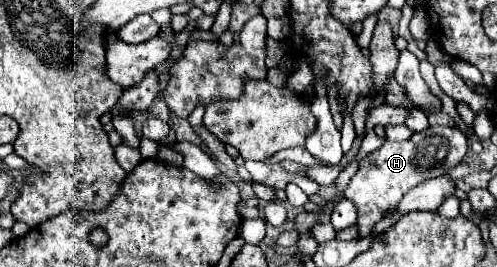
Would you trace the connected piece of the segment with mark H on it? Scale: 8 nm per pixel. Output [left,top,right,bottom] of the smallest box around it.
[345,127,469,239]

